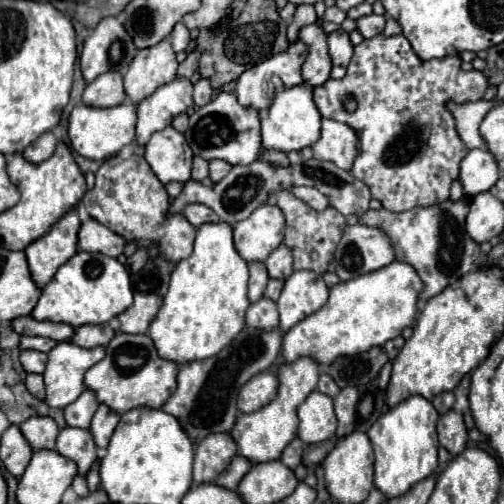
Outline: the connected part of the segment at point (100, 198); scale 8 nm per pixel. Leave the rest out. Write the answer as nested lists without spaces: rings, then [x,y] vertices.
[[[142,155],[130,157],[108,157],[96,171],[96,185],[82,197],[82,205],[102,225],[126,237],[126,241],[136,239],[140,247],[150,247],[160,243],[160,253],[178,263],[192,253],[192,243],[196,237],[196,227],[190,225],[182,215],[168,217],[168,193],[158,177],[150,171]]]

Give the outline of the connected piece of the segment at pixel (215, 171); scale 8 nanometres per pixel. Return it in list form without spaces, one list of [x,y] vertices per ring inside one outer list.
[[[212,159],[212,161],[210,161],[210,179],[216,183],[216,181],[220,181],[230,169],[232,169],[230,163],[226,163],[226,161],[222,161],[222,159]]]

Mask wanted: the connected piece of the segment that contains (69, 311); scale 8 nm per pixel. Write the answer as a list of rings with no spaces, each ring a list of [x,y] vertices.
[[[78,251],[72,259],[68,259],[52,277],[52,281],[42,289],[42,297],[32,311],[32,317],[42,321],[60,321],[72,327],[80,325],[102,325],[110,319],[118,317],[132,303],[130,291],[130,273],[128,269],[114,257],[108,255],[92,255],[88,251]]]

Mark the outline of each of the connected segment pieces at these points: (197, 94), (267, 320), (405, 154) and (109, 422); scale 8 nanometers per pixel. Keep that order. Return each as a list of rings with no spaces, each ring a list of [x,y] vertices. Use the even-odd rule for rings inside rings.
[[[200,79],[196,85],[194,85],[194,103],[196,105],[206,105],[210,99],[212,99],[212,85],[210,85],[210,79]]]
[[[258,299],[258,303],[252,303],[246,311],[246,325],[256,329],[274,329],[278,327],[278,309],[272,299]]]
[[[376,35],[354,47],[354,57],[344,79],[328,79],[324,85],[314,87],[314,101],[322,117],[346,123],[358,133],[358,157],[352,173],[370,187],[372,197],[382,201],[384,209],[400,213],[418,205],[434,205],[448,199],[450,185],[458,177],[460,161],[468,153],[468,147],[454,129],[454,117],[448,111],[448,103],[478,101],[488,89],[482,71],[462,71],[460,65],[462,59],[458,55],[422,61],[404,35]],[[348,97],[354,97],[356,101],[354,111],[346,111]]]
[[[102,405],[98,407],[98,411],[94,413],[94,419],[90,423],[90,433],[98,447],[102,447],[102,449],[108,447],[110,435],[114,433],[118,419],[120,419],[120,415],[116,411],[110,411],[110,407],[102,407]]]

